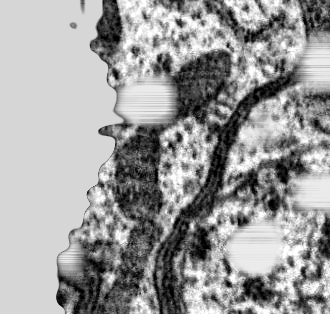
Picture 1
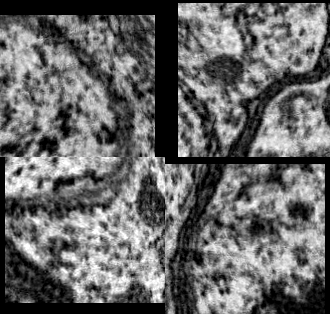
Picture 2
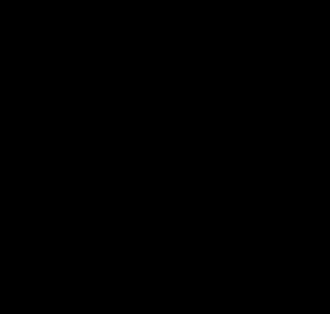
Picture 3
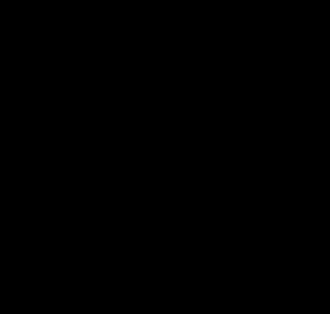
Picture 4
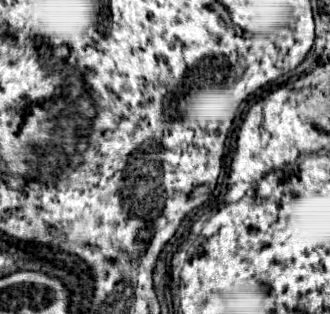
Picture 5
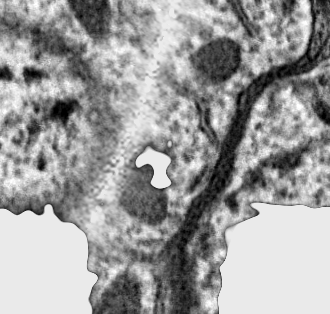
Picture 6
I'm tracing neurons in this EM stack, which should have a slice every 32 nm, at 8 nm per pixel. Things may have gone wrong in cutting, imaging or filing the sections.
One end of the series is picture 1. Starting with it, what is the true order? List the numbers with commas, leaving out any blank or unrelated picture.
1, 5, 6, 2

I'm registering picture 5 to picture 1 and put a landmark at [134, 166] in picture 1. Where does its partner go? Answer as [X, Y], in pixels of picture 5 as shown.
[141, 162]

